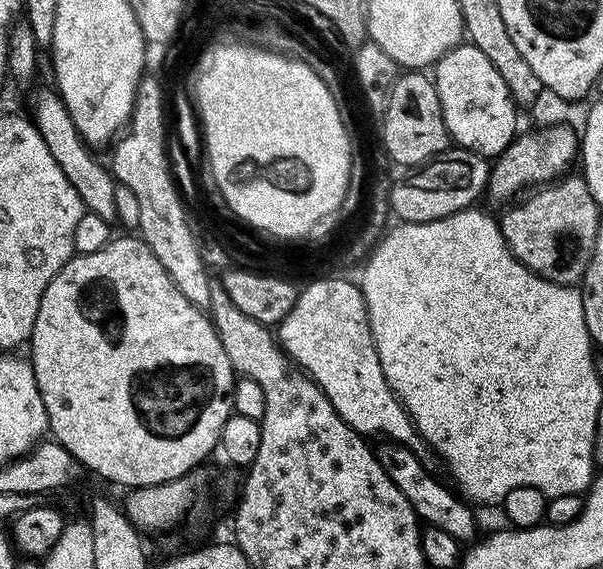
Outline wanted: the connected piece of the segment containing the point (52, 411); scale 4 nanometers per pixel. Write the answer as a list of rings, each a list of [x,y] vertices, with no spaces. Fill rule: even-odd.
[[[123,234],[120,238],[113,238],[101,250],[97,250],[93,254],[75,254],[62,270],[53,278],[53,282],[49,282],[49,286],[45,290],[45,294],[41,294],[41,306],[37,306],[37,322],[33,322],[33,334],[29,341],[29,361],[37,378],[37,390],[41,390],[41,402],[45,402],[45,410],[47,411],[47,427],[50,435],[61,446],[65,446],[65,450],[69,450],[69,454],[73,454],[73,458],[77,458],[77,462],[84,469],[87,468],[91,472],[96,472],[103,480],[108,480],[111,484],[124,484],[124,489],[148,488],[154,484],[161,482],[169,482],[176,480],[189,472],[196,471],[200,466],[199,463],[206,458],[212,451],[218,449],[219,439],[221,438],[221,426],[225,426],[225,422],[233,415],[231,407],[231,390],[235,386],[237,373],[229,362],[229,354],[225,354],[225,346],[221,346],[221,338],[217,334],[217,330],[211,325],[210,315],[204,309],[193,306],[193,302],[189,302],[189,298],[185,298],[185,294],[181,294],[181,290],[177,290],[177,286],[173,282],[173,278],[169,278],[169,274],[165,270],[165,266],[161,266],[161,262],[153,254],[153,250],[149,250],[149,246],[144,244],[142,239],[136,238],[131,234]]]

